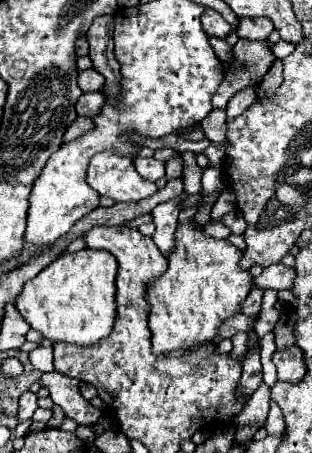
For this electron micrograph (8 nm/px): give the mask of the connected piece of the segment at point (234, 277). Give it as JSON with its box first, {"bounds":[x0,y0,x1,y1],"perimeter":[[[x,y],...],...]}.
{"bounds":[148,223,252,355],"perimeter":[[[194,223],[178,225],[178,229],[176,229],[176,247],[174,247],[174,251],[172,251],[170,257],[168,257],[168,271],[166,271],[160,279],[156,279],[156,281],[152,283],[152,287],[148,287],[148,303],[152,305],[148,325],[150,325],[150,331],[152,331],[152,351],[154,351],[156,355],[168,355],[168,353],[180,351],[180,349],[182,349],[182,351],[192,351],[194,347],[200,347],[200,345],[214,345],[214,343],[218,341],[218,329],[220,329],[220,325],[222,325],[226,319],[240,315],[242,303],[244,303],[244,299],[248,297],[248,293],[252,291],[252,275],[250,275],[250,271],[244,271],[244,269],[238,267],[238,259],[240,259],[240,257],[242,257],[242,253],[240,253],[234,245],[230,245],[230,243],[224,241],[224,239],[218,241],[218,239],[206,237],[206,235],[202,233],[202,229],[196,227]]]}

